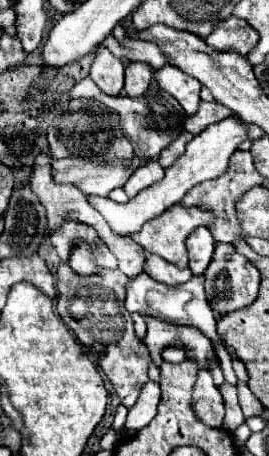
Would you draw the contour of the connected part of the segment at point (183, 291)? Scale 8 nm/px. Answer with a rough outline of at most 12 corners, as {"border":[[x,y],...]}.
{"border":[[145,272],[127,286],[127,310],[199,328],[213,344],[215,312],[203,278],[179,286]]}

